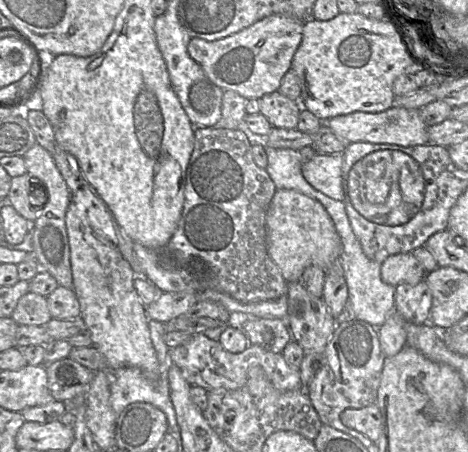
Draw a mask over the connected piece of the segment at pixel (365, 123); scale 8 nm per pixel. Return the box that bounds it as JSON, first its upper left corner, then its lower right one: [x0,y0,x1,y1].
[323,106,429,147]

